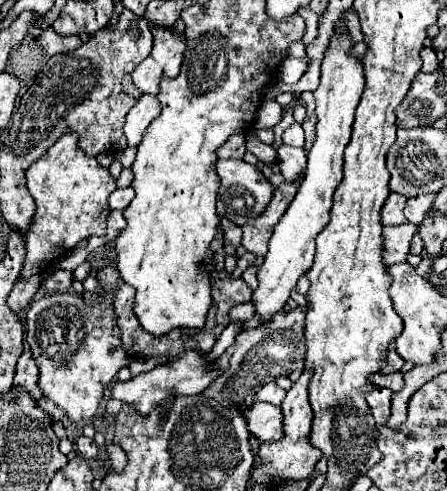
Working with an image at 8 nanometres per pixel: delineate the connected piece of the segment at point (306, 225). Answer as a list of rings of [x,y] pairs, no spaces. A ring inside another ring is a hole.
[[[345,18],[335,26],[335,34],[325,52],[321,64],[321,84],[315,90],[317,102],[317,140],[309,150],[309,162],[305,168],[305,178],[301,180],[299,192],[277,222],[273,236],[269,240],[269,252],[265,256],[263,266],[257,270],[259,286],[253,290],[251,302],[255,306],[255,316],[259,316],[261,324],[267,324],[273,314],[281,312],[285,302],[291,296],[291,290],[297,286],[297,280],[311,268],[315,256],[315,238],[329,224],[329,210],[333,204],[333,192],[337,190],[343,178],[343,152],[351,138],[351,126],[355,118],[357,102],[361,100],[365,80],[359,58],[351,58],[349,50],[353,48]]]

